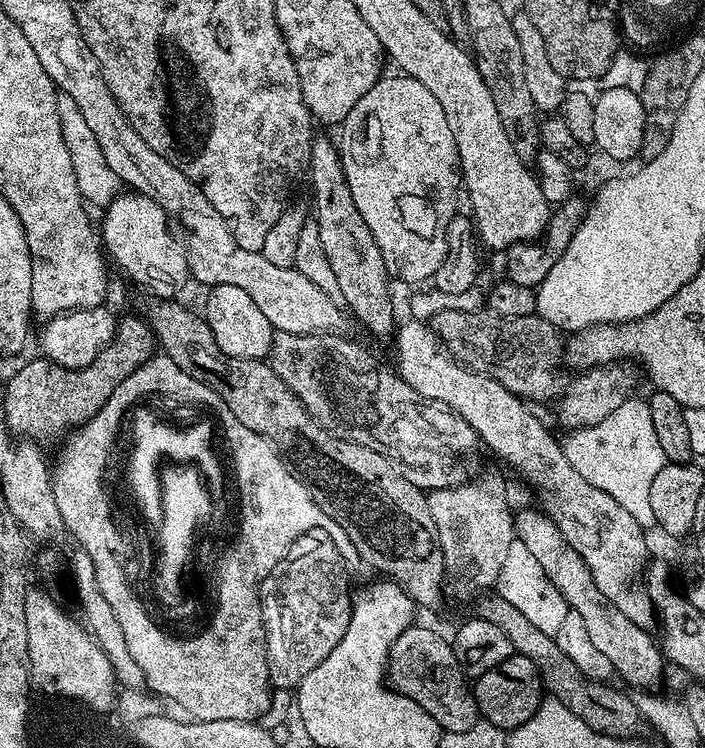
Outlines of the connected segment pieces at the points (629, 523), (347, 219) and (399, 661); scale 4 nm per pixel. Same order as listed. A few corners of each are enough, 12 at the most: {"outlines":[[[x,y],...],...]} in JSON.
{"outlines":[[[401,323],[394,368],[540,491],[634,626],[658,617],[646,529],[570,466],[525,401]],[[317,135],[311,215],[343,307],[374,335],[398,319],[393,285],[339,147]],[[432,628],[398,634],[392,691],[444,732],[478,722],[451,643]]]}

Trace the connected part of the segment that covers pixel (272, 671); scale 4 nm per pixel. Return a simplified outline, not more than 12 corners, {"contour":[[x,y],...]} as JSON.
{"contour":[[315,528],[260,583],[267,674],[294,690],[342,640],[344,555]]}

